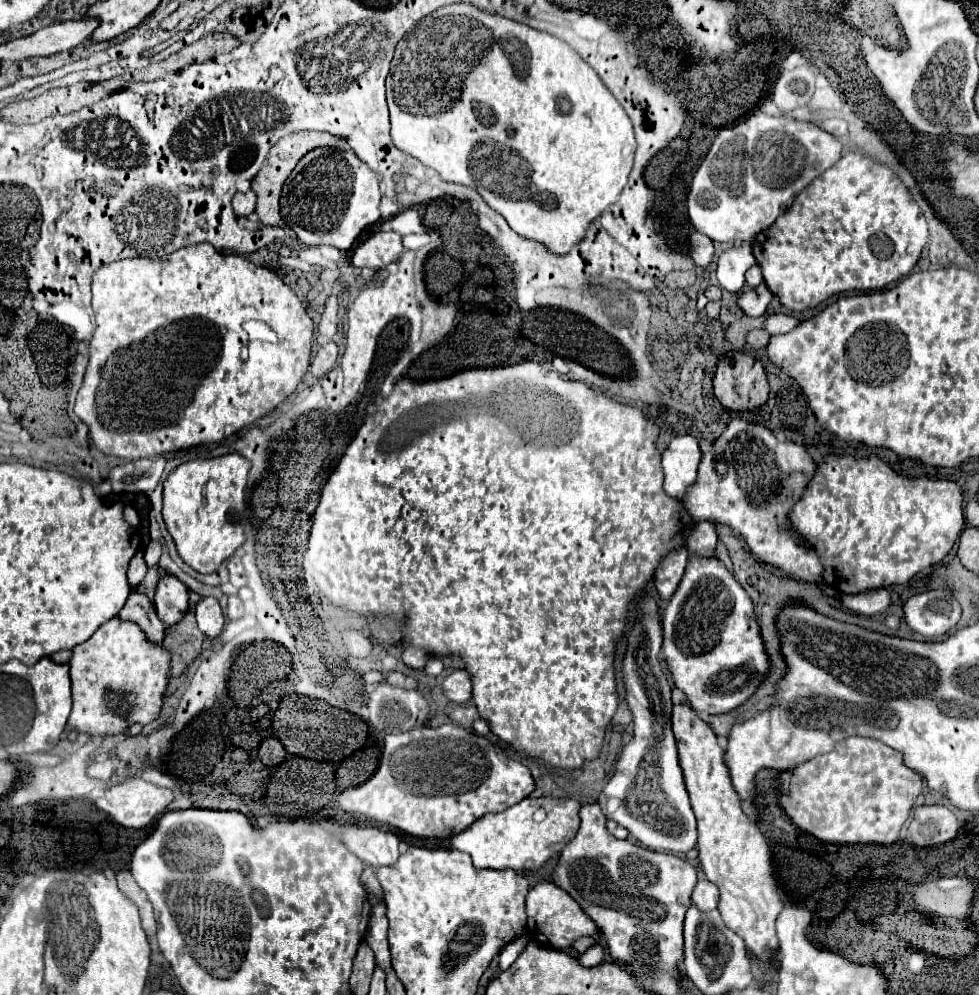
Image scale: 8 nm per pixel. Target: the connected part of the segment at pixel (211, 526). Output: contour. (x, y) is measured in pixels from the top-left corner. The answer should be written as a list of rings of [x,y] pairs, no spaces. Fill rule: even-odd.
[[[234,452],[202,462],[190,460],[172,470],[164,480],[164,524],[176,542],[180,558],[196,572],[216,572],[244,544],[244,488],[248,470],[250,462]]]

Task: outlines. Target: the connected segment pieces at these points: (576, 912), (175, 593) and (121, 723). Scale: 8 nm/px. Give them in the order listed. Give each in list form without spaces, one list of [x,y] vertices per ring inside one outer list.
[[[552,880],[538,882],[526,896],[526,912],[528,912],[528,934],[532,940],[542,940],[542,944],[566,950],[574,940],[582,936],[596,936],[598,926],[592,922],[588,914],[580,908],[580,904],[562,888],[556,888]]]
[[[164,576],[154,594],[154,606],[166,628],[178,624],[188,610],[188,588],[174,576]]]
[[[112,618],[72,652],[70,678],[74,706],[68,730],[76,728],[78,732],[112,736],[126,732],[134,722],[148,724],[160,714],[170,656],[162,646],[152,646],[136,624]]]

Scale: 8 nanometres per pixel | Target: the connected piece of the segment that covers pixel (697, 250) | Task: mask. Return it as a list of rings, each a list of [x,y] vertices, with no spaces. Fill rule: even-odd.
[[[692,232],[690,238],[692,238],[690,240],[690,256],[694,258],[696,266],[700,266],[700,268],[710,266],[712,256],[714,256],[714,244],[712,244],[712,240],[708,236],[700,234],[700,232]]]

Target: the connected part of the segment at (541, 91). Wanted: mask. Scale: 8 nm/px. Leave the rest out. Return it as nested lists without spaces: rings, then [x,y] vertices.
[[[450,4],[432,12],[430,16],[422,18],[422,22],[398,42],[392,58],[390,74],[386,78],[386,98],[388,98],[390,122],[392,122],[392,140],[396,148],[414,156],[422,164],[434,168],[442,176],[442,180],[474,188],[492,210],[496,210],[506,218],[506,222],[516,234],[520,234],[526,240],[540,242],[554,256],[568,254],[570,248],[578,246],[584,240],[590,224],[608,206],[616,204],[620,192],[626,186],[628,174],[632,170],[636,140],[634,140],[630,118],[626,116],[618,100],[610,94],[610,90],[602,84],[600,76],[560,38],[548,32],[534,30],[526,24],[482,12],[470,4]]]

